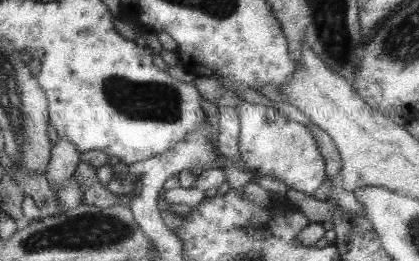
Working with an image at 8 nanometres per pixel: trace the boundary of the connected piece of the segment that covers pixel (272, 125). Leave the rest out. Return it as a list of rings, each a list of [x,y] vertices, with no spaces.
[[[240,101],[236,108],[240,118],[238,150],[240,159],[255,178],[273,176],[289,188],[313,195],[327,182],[326,163],[319,153],[311,130],[302,123],[288,120],[273,107]]]

